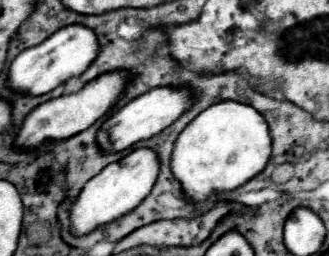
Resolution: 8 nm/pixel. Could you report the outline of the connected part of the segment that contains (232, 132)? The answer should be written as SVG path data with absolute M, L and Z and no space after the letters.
M222 101L202 111L178 135L170 159L172 175L194 203L202 203L216 193L228 193L244 185L260 171L270 159L270 131L262 115L236 101Z

